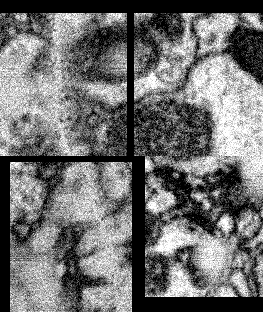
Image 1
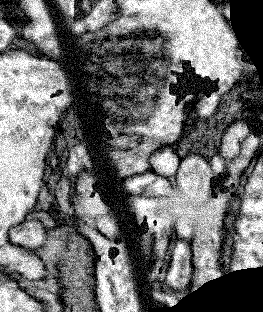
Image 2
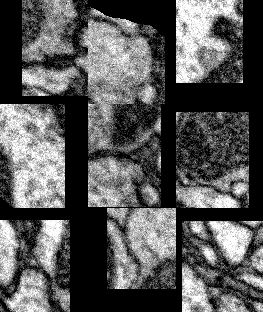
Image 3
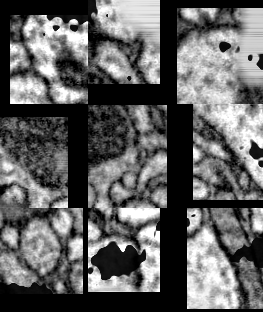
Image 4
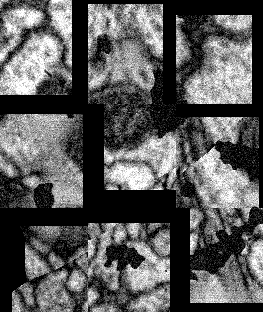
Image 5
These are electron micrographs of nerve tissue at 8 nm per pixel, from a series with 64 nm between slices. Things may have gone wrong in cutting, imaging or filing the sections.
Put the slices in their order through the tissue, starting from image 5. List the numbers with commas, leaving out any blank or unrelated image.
5, 4, 2, 3, 1

